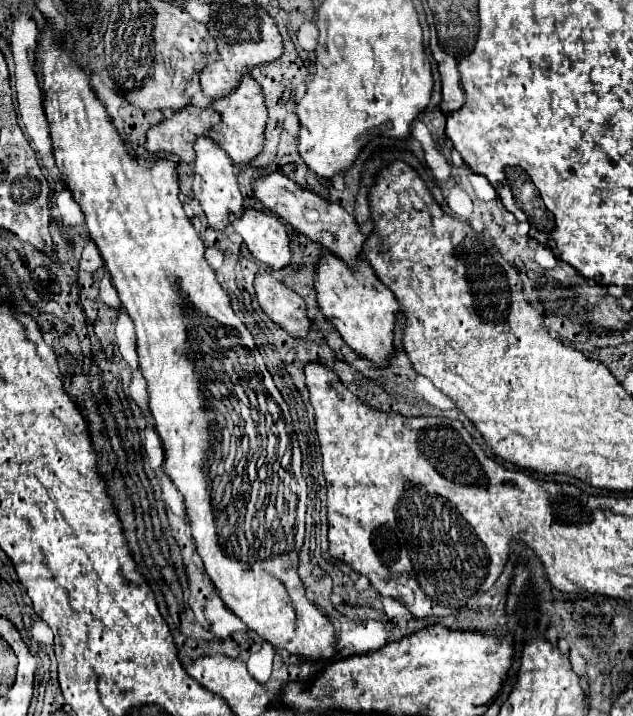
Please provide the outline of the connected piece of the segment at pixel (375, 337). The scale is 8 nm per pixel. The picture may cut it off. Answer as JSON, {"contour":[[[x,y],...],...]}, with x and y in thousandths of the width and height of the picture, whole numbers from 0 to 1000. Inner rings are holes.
{"contour":[[[528,353],[506,356],[499,365],[496,390],[502,429],[512,437],[512,443],[534,459],[547,482],[562,493],[588,501],[594,510],[607,510],[622,493],[619,459],[626,437],[632,434],[632,426],[619,406],[594,387],[588,373],[569,359],[562,362],[562,370],[553,373]]]}

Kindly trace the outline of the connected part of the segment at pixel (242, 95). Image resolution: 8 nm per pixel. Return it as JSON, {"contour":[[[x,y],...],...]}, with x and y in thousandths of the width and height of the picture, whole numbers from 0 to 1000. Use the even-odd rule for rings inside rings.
{"contour":[[[385,105],[376,116],[376,122],[367,127],[367,133],[354,133],[348,138],[332,141],[332,149],[338,149],[348,158],[348,172],[338,175],[329,189],[363,216],[370,228],[395,228],[417,203],[417,175],[420,175],[420,149],[417,149],[417,135],[411,119],[395,108]]]}

